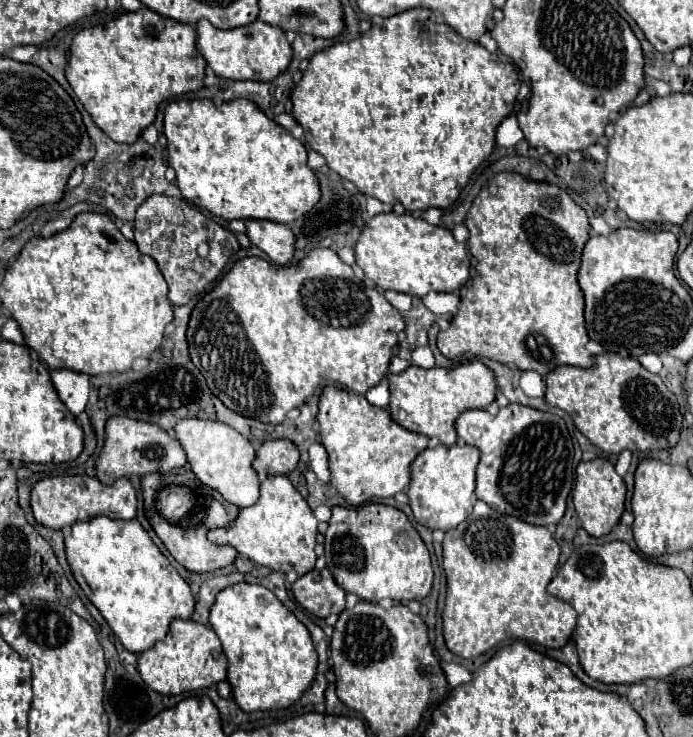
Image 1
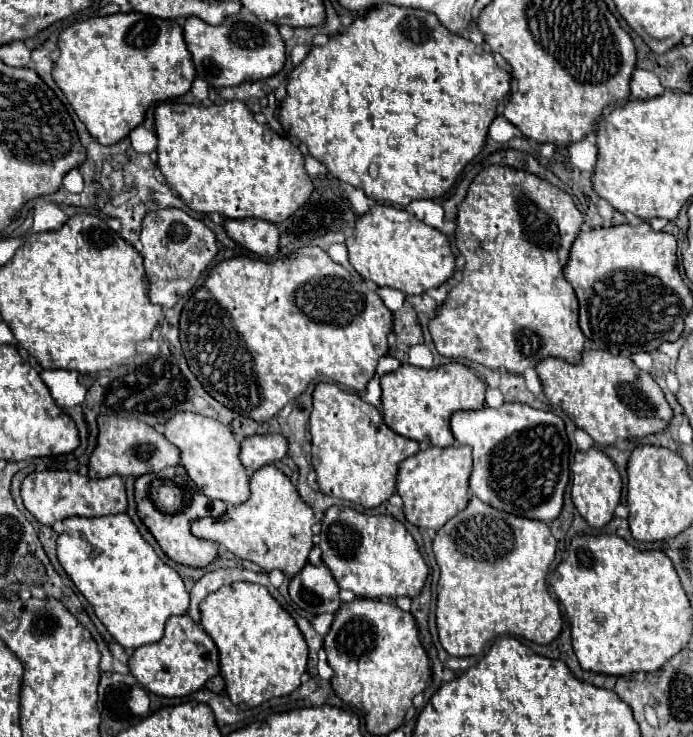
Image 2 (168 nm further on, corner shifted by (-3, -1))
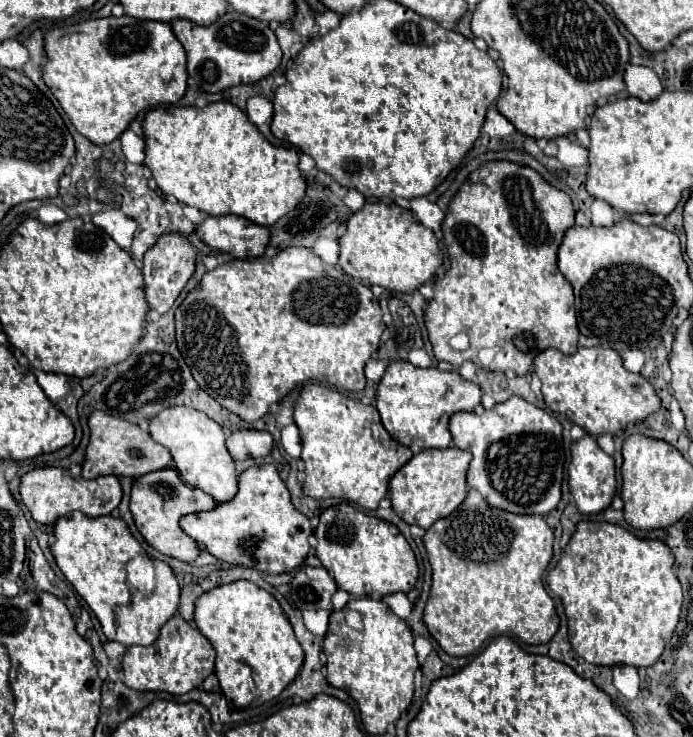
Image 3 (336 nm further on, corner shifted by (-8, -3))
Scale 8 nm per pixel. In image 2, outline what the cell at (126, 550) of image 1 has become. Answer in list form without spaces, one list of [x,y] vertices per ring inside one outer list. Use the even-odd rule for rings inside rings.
[[[113,514],[101,518],[73,516],[63,520],[63,526],[65,530],[57,538],[57,558],[63,570],[67,572],[67,576],[77,586],[77,590],[89,600],[97,618],[105,624],[107,632],[123,648],[135,650],[139,646],[161,640],[165,622],[171,616],[179,616],[187,612],[189,592],[185,590],[181,576],[157,556],[153,546],[141,536],[139,528],[133,524],[133,520],[127,514]]]

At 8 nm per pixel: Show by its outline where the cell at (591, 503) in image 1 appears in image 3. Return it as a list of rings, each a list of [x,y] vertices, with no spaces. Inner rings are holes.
[[[584,434],[580,440],[572,442],[570,446],[572,462],[568,466],[568,486],[574,502],[582,514],[596,514],[610,506],[614,492],[616,492],[616,470],[614,460],[608,456],[590,434]]]

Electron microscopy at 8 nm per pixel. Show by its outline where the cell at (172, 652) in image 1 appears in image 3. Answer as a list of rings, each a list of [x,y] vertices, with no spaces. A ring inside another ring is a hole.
[[[174,614],[160,630],[160,636],[150,646],[130,646],[122,656],[122,682],[132,690],[162,690],[170,694],[186,694],[198,688],[210,674],[214,672],[214,648],[212,644],[198,632],[194,624],[188,624],[184,618]]]

